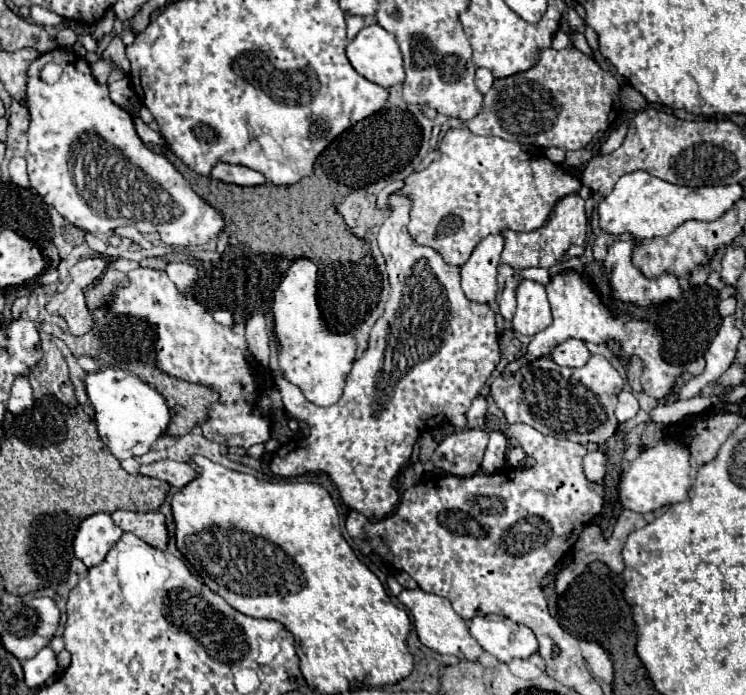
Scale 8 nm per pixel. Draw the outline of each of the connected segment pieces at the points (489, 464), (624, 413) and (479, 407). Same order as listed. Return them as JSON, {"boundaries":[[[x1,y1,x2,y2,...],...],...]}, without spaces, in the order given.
{"boundaries":[[[491,432,481,468,487,474,499,472,503,468,503,464,505,464,505,450,507,450,507,438,505,438,505,434,503,432]],[[621,392,619,394,619,404,617,404,617,420,619,422,627,422,631,418,635,418,635,414,639,412,639,402,631,392]],[[477,396,471,404,471,408,467,410,467,428,479,428,485,422,485,410,487,410,487,402,483,396]]]}

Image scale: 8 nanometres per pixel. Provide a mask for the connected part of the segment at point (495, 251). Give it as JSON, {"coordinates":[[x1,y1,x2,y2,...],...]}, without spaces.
{"coordinates":[[487,236,461,266,461,288,471,302,489,304,497,296,497,266,501,264,503,236]]}

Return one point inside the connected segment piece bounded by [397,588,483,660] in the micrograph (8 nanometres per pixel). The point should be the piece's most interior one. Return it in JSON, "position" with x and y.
{"position":[438,627]}

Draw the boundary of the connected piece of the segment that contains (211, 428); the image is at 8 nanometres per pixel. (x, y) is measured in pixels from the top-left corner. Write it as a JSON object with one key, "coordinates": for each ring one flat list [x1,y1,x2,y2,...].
{"coordinates":[[137,268,127,274,127,280,129,284,113,288,109,312,127,314,157,328,155,366,163,374,209,386,219,394,219,400,209,408,207,420,199,426,203,436,227,448,265,444,271,438,271,422,257,408,259,386,247,362,245,322,235,322,231,328,217,324,207,308,193,298,189,300,163,270]]}

